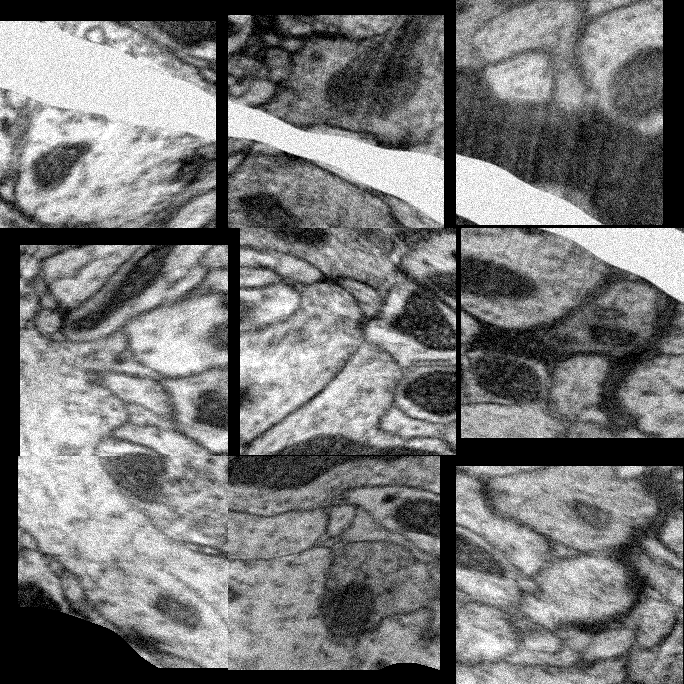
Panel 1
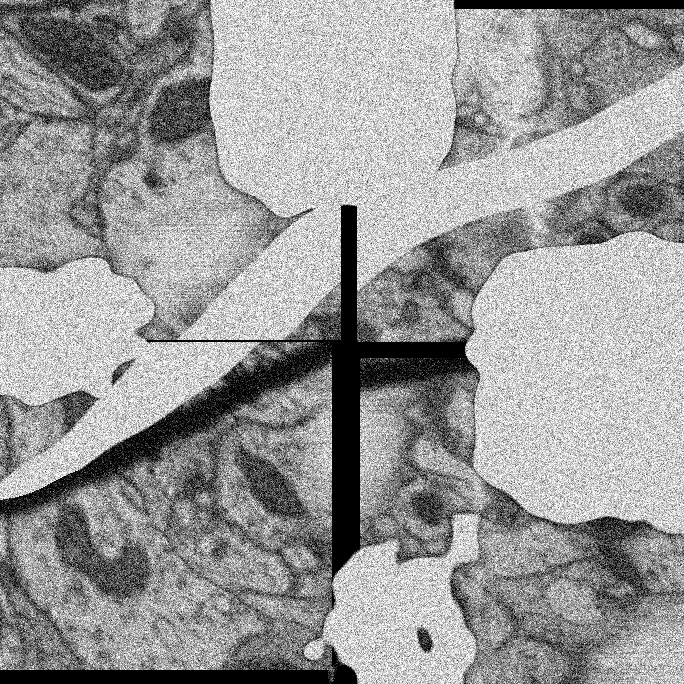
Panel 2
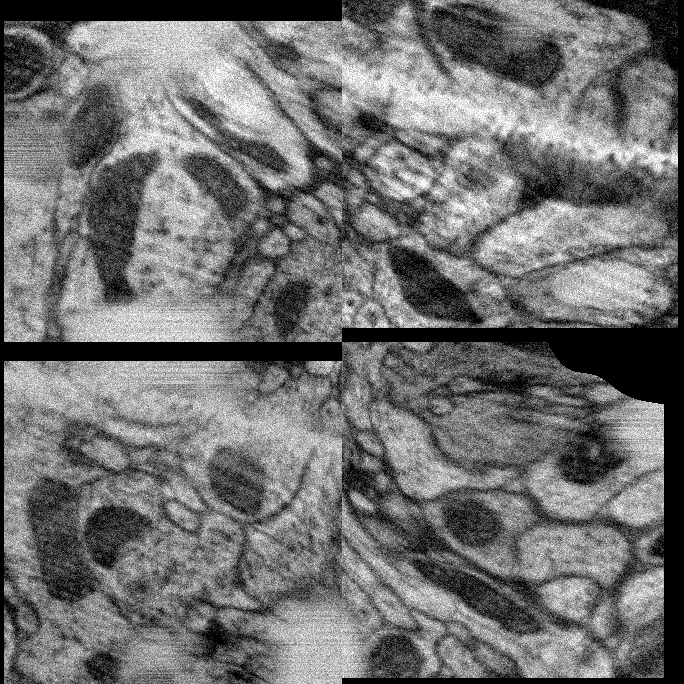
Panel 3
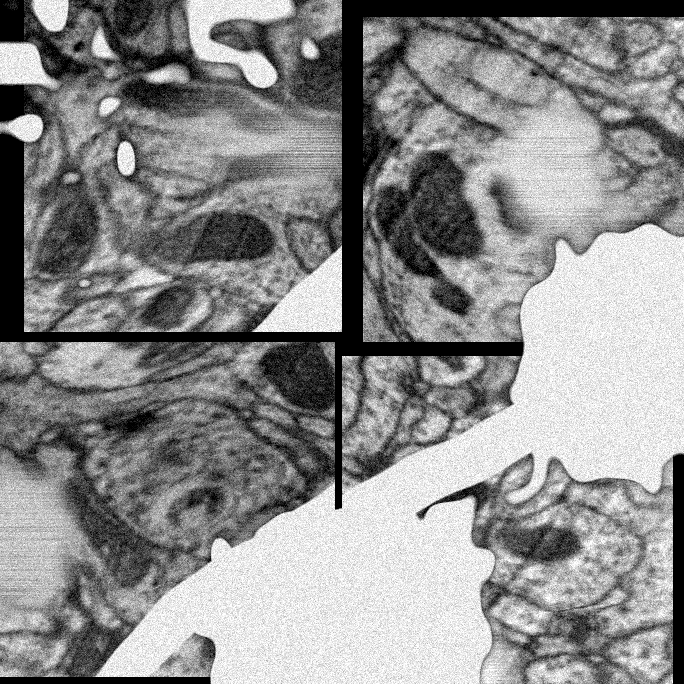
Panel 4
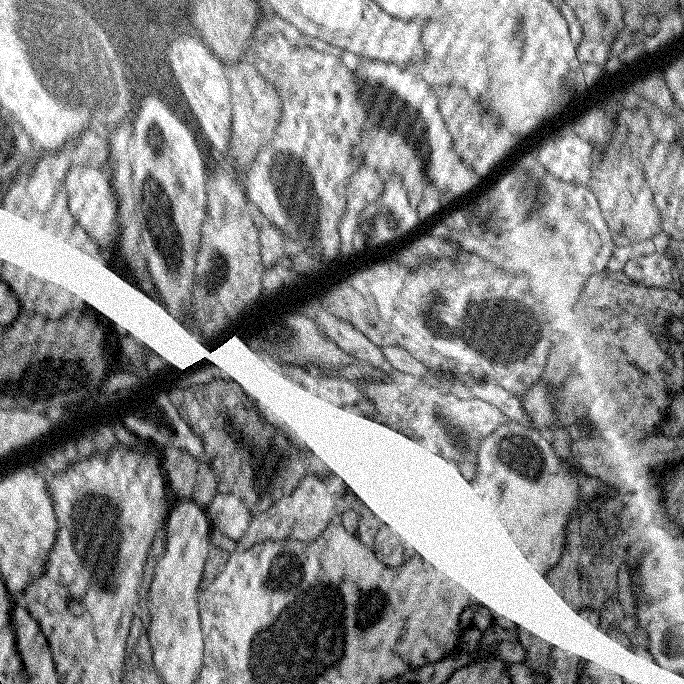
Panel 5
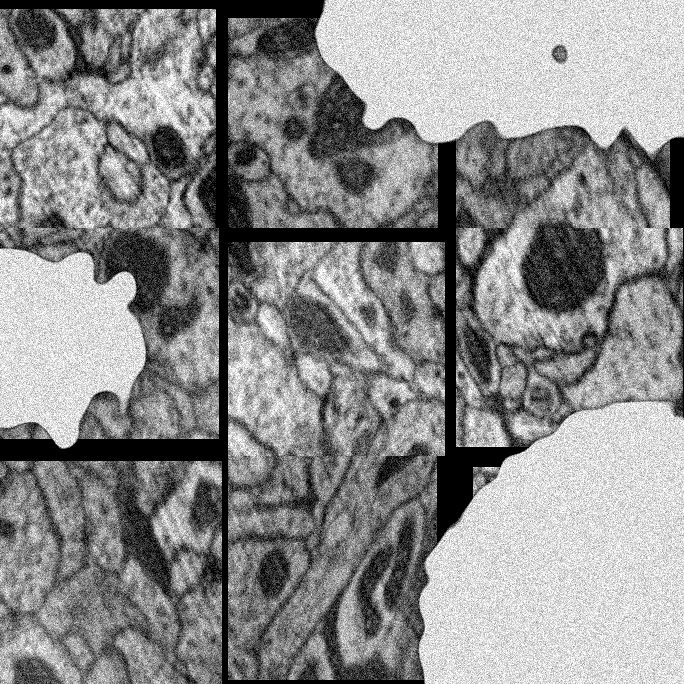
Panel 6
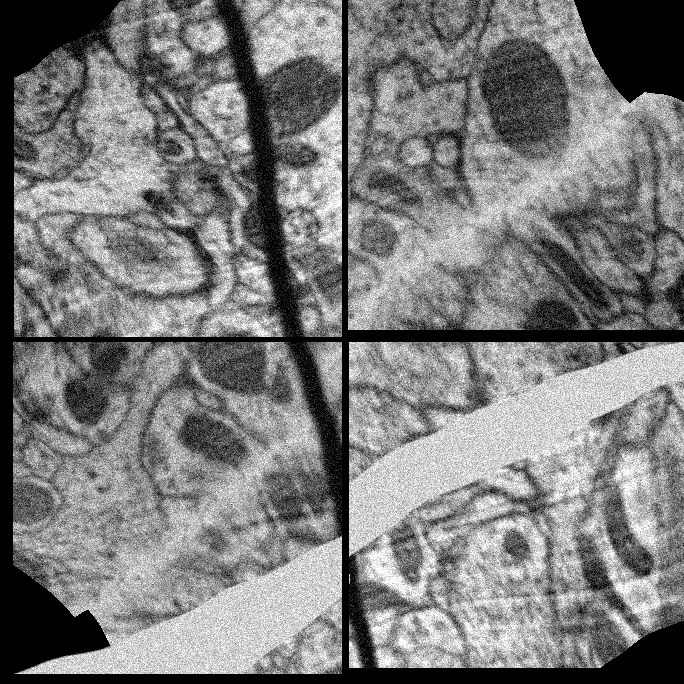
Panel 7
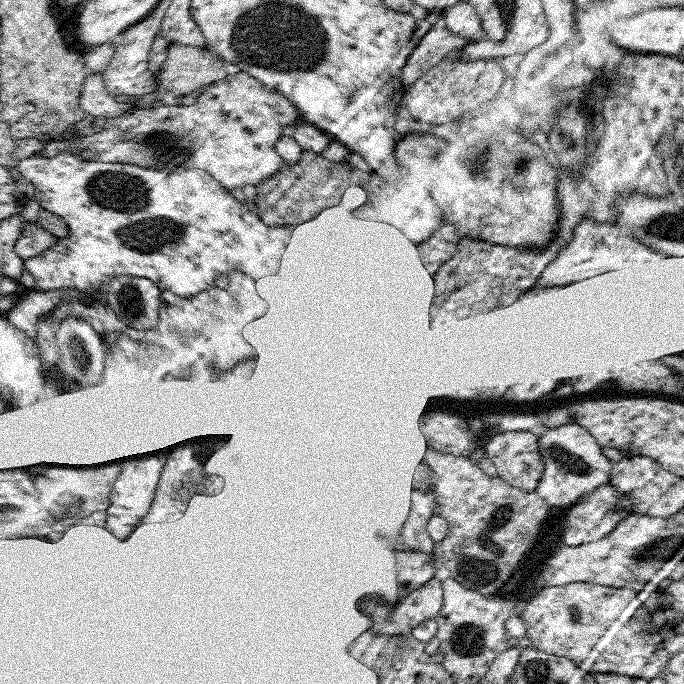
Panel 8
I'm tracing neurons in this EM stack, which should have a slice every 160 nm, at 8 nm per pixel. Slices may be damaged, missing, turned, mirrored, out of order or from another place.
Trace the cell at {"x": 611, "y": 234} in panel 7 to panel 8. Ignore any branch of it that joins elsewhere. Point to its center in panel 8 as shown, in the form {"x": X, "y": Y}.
{"x": 526, "y": 28}

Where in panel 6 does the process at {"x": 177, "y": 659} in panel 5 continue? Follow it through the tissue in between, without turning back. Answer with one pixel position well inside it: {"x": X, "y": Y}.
{"x": 469, "y": 245}

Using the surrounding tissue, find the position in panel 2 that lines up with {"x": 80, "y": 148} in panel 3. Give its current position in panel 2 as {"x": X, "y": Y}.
{"x": 146, "y": 62}

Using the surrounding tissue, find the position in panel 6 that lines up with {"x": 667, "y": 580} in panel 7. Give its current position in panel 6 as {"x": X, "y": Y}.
{"x": 381, "y": 654}

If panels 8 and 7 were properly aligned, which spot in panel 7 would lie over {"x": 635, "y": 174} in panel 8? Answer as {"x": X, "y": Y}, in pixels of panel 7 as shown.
{"x": 652, "y": 514}

